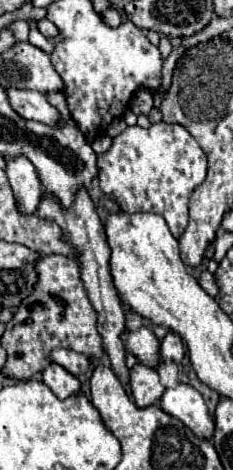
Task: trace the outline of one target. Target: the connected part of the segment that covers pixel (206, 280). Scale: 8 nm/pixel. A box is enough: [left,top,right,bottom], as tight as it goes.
[199,269,217,295]

